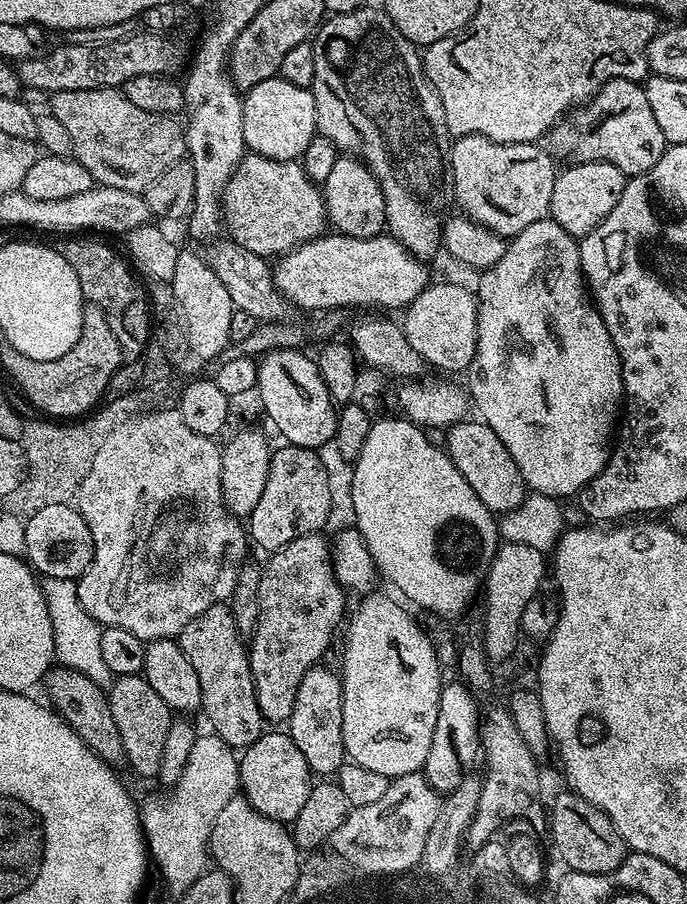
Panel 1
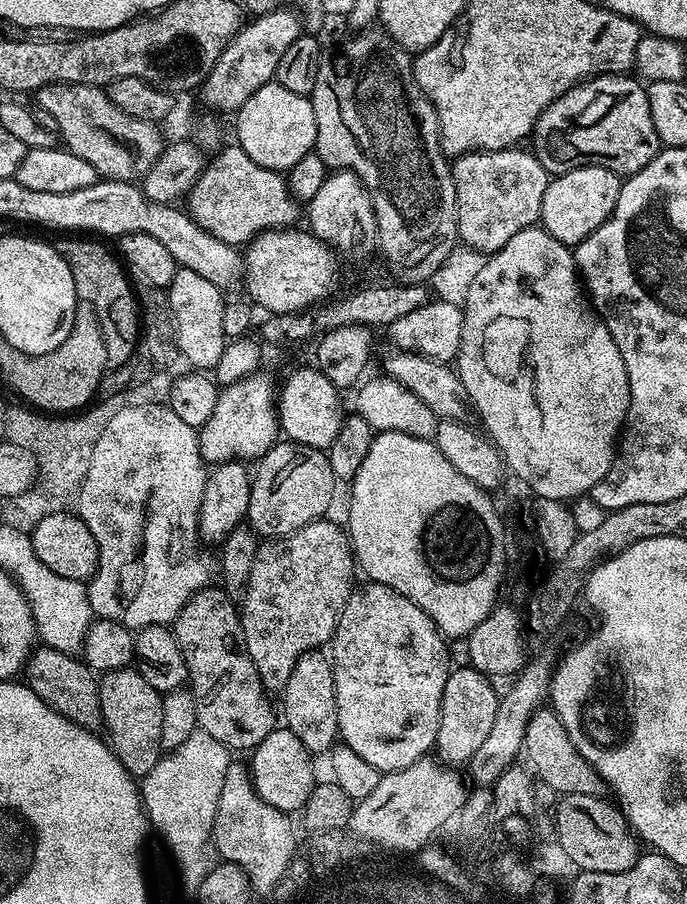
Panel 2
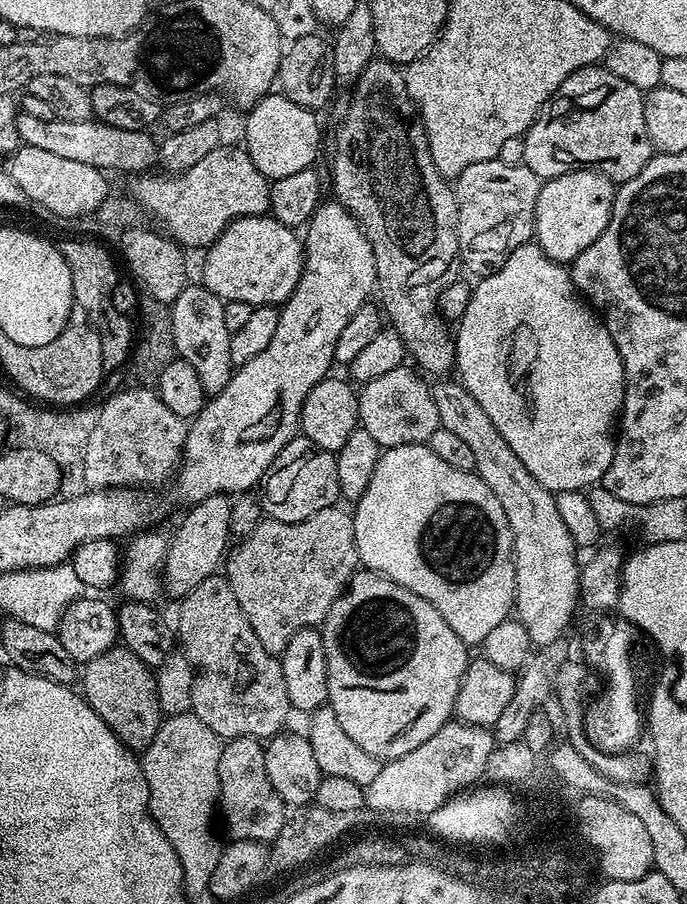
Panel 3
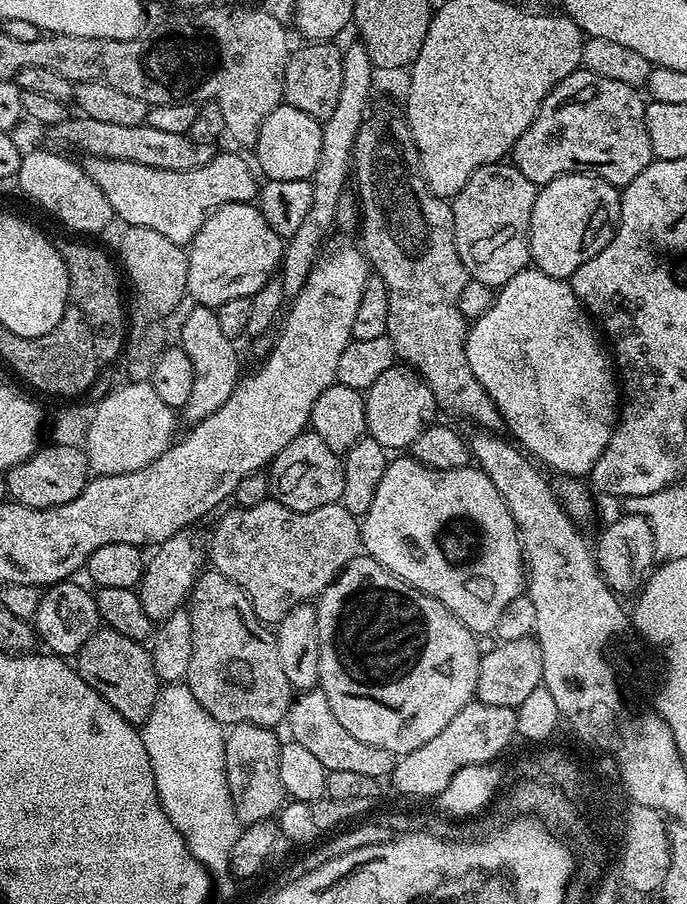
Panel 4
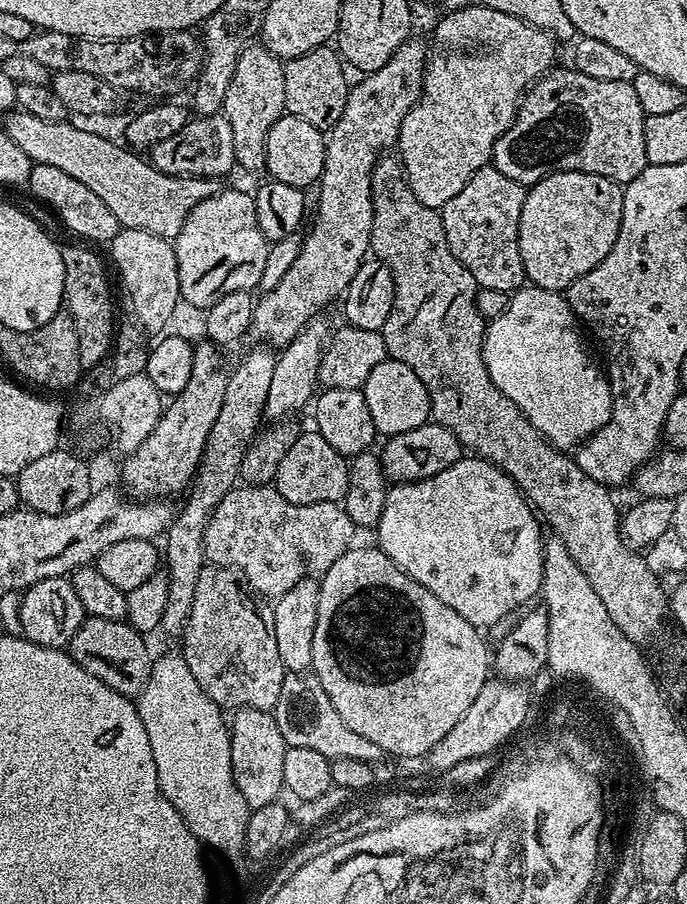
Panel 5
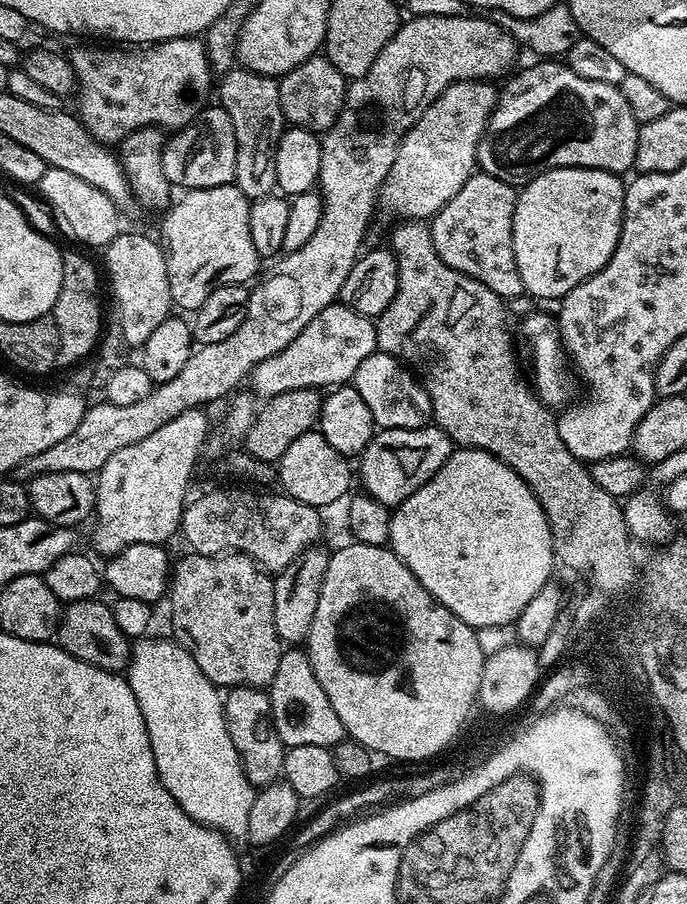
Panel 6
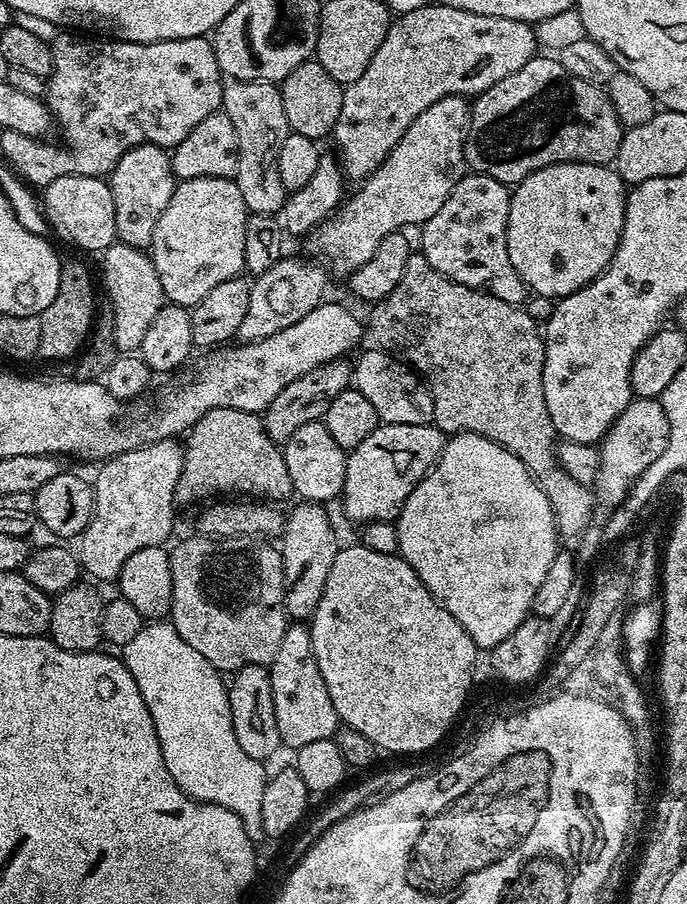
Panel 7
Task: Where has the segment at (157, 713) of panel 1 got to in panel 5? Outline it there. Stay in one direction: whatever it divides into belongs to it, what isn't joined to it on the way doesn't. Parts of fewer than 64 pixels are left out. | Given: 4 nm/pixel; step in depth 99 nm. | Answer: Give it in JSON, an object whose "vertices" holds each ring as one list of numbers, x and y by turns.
{"vertices":[[88,616,82,622,78,634,74,634,74,638,68,643,66,651,90,674,106,682,110,690,118,690,118,694,136,698,150,678,154,659,154,652,148,649,144,640,147,639,123,620]]}

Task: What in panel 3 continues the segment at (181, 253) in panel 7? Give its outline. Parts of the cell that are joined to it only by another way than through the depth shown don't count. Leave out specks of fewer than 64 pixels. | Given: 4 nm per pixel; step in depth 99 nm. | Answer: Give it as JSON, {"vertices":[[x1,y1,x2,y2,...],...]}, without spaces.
{"vertices":[[271,214,238,218,222,230,213,244,208,245,204,256,204,279,202,284,224,302,237,300,253,306,280,306,290,298,298,278,304,272,304,245,297,229,288,228]]}

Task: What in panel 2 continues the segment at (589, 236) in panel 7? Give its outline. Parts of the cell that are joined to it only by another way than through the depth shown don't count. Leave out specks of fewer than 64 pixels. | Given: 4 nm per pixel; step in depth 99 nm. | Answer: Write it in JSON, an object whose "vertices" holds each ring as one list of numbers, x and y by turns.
{"vertices":[[602,166,575,168,553,175,542,198,539,223,551,236,558,238,558,242,569,246,581,244,612,216,621,183,621,177]]}

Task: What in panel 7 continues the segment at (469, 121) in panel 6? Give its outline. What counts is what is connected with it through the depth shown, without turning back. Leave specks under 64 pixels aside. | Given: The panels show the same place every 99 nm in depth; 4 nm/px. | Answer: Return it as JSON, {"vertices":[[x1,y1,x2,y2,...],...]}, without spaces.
{"vertices":[[447,96,434,102,434,106,414,118,398,146,394,146,388,157,357,187,360,189,312,229,310,241,317,254,325,256,320,258,327,261,330,268,332,263,333,273,336,271,344,278,356,272,370,262,386,234,407,229,407,224,422,226,442,210,442,202,450,198,454,186,458,186,466,174,464,136,468,133,469,115,470,104,465,97]]}

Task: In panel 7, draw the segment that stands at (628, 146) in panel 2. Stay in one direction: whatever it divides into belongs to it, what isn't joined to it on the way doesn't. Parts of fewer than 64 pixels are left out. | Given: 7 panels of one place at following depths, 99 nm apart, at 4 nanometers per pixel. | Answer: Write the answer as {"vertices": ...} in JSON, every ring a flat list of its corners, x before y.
{"vertices":[[537,54,533,56,530,62,526,62,526,66,522,66,522,70,514,70,514,74,510,74,510,78,502,78,502,82,494,82,494,86,490,86,490,90,481,92,479,96,471,101,468,133,464,136,464,158,467,167,473,173,489,176,503,184,515,186,521,180,525,180,530,174,534,174,534,170,542,170,551,164,611,165,618,154,618,146,622,146,622,138,625,131,626,129,620,123,618,114,614,114,614,106,610,102,607,91,601,85,582,82,582,78,574,78,574,74,570,74,570,70,566,70,566,66,562,66,559,59,553,58,548,54]]}

